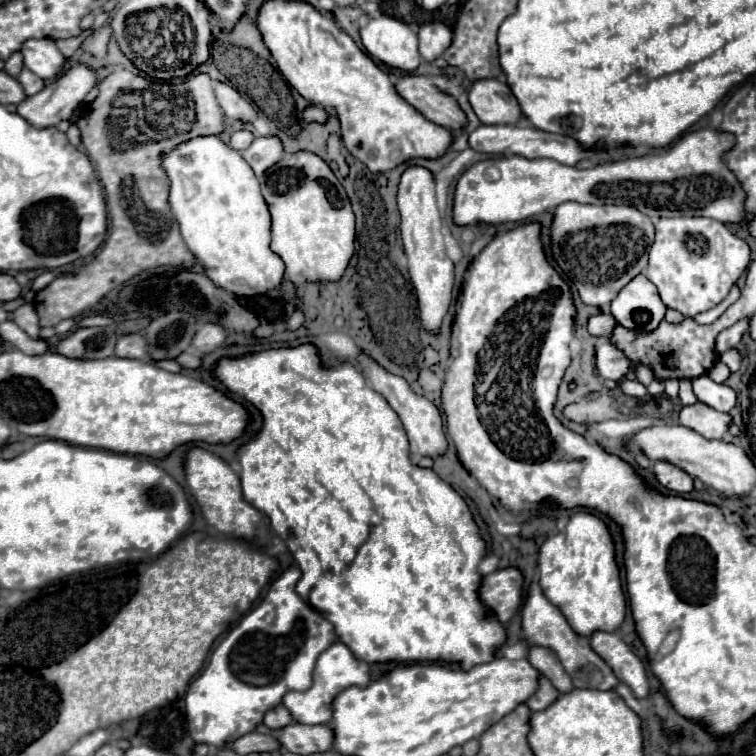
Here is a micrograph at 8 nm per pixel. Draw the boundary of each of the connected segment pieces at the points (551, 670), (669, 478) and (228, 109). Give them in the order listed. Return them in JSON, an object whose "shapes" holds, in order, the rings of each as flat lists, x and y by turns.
{"shapes":[[[531,644,531,646,529,646,529,656,527,656,527,660,531,662,531,666,533,666,535,670,539,670,543,676,547,676,559,692,571,692,571,690,573,690,571,678,569,678,569,674,565,672,565,668,561,666,557,654,553,654,553,650]],[[661,460,655,464,655,478,661,486,665,486,671,492,683,494,683,492,691,492,693,490,693,478,689,474,685,474,681,468]],[[215,82,215,96,227,118,239,118,239,120,247,120,247,122,255,120,255,112,251,108,251,104,247,100,243,100,243,96,233,86,229,86,225,82]]]}

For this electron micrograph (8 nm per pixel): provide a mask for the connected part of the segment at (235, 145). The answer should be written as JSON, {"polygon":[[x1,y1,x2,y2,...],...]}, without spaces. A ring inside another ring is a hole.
{"polygon":[[239,130,239,132,233,132,233,134,231,134,229,146,231,146,233,150,243,152,251,142,253,142,253,134,251,134,249,130]]}

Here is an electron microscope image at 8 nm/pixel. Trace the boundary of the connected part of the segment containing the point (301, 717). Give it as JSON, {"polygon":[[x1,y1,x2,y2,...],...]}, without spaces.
{"polygon":[[335,642,325,652,319,654,311,688,305,692,287,692,283,696,283,706,291,712,295,722,325,724,331,720,331,702,341,690,351,686,367,686,367,684,369,684,369,664,357,660,355,654,343,642]]}

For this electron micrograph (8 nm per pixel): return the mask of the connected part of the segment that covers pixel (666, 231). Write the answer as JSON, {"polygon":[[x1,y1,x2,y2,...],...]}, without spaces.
{"polygon":[[705,216,659,218,645,276,657,286,667,308,679,310,683,316,695,316,725,300,749,262,751,250,747,242,737,238,723,222]]}

